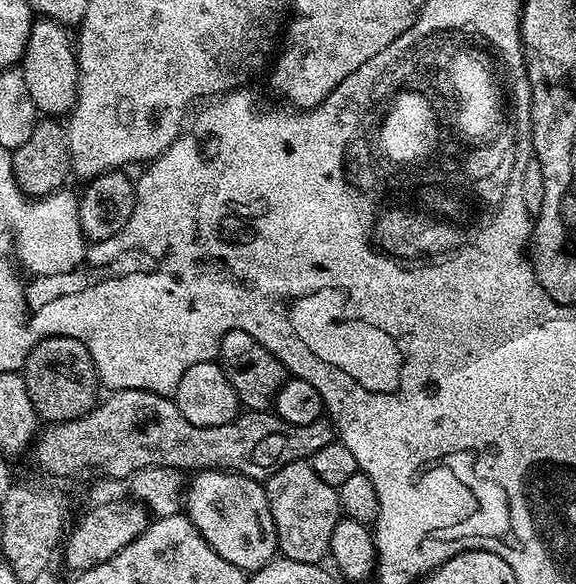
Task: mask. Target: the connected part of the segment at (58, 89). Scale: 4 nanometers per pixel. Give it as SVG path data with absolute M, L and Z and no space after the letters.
M35 21L30 27L26 50L22 53L20 65L28 83L28 93L42 116L69 115L78 99L78 55L71 35L69 38L66 34L69 34L67 27L59 22Z

